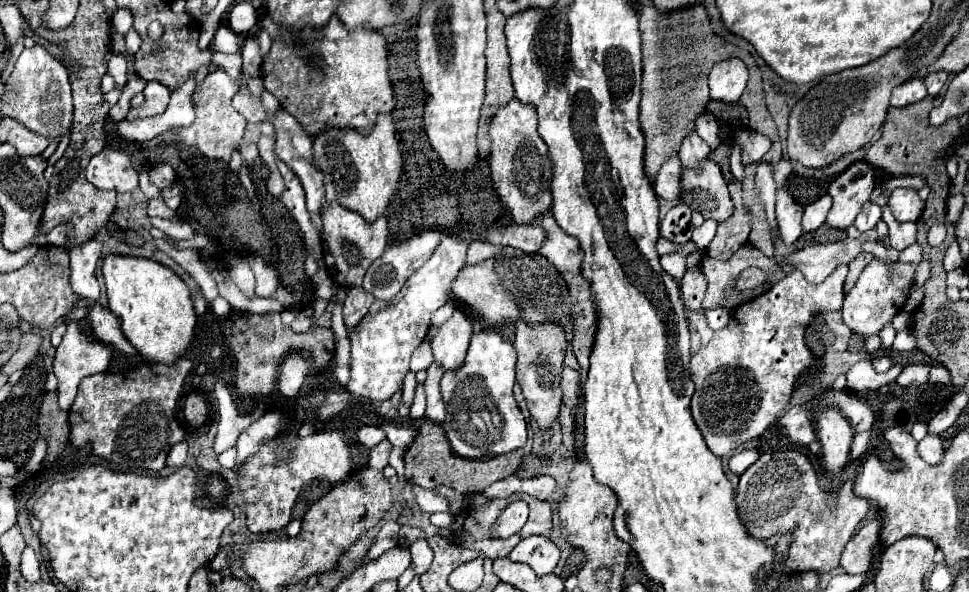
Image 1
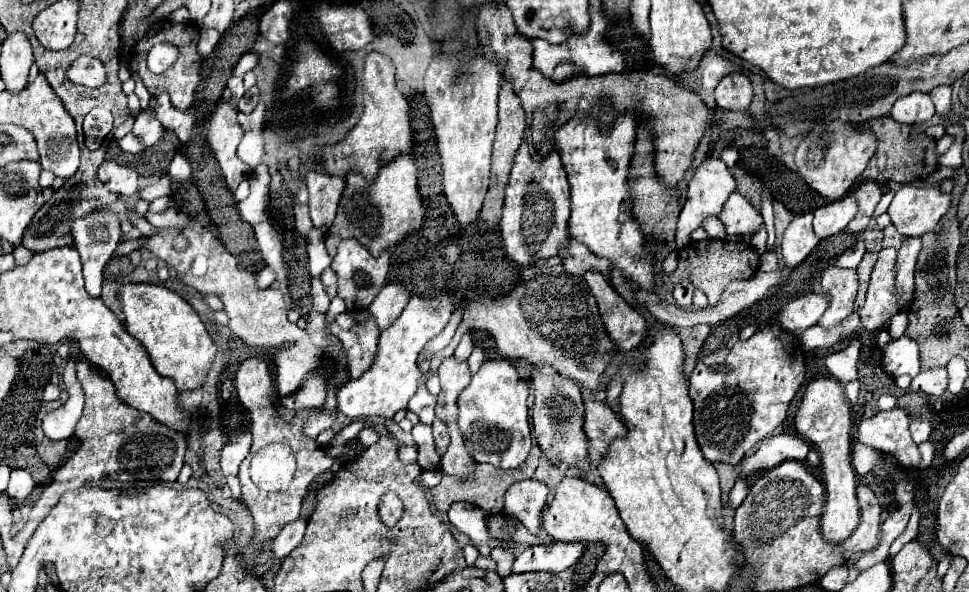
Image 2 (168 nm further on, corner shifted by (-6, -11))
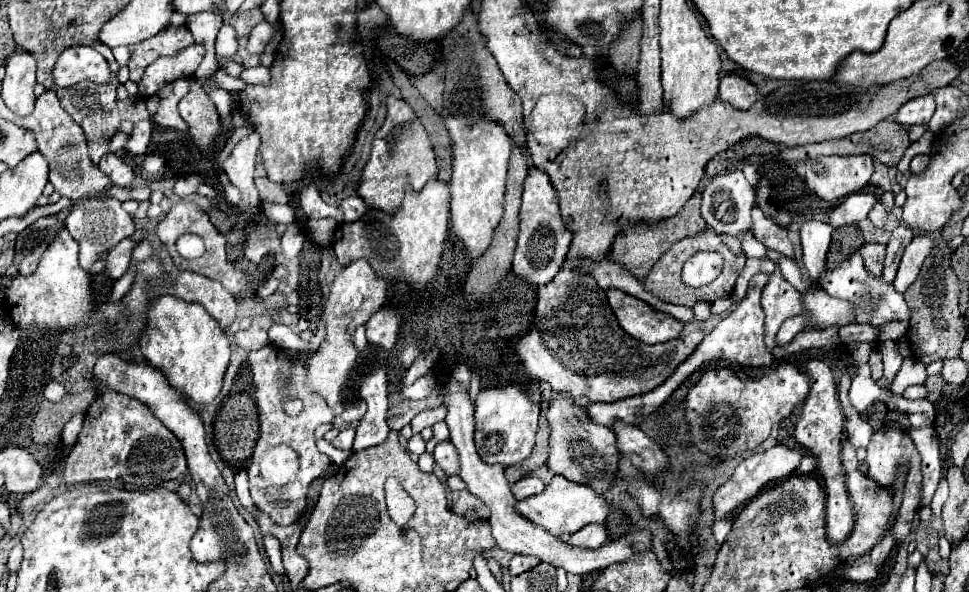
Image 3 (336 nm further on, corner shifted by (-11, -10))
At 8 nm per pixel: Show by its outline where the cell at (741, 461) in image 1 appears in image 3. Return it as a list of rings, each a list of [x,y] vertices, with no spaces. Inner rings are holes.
[[[726,516],[726,518],[722,518],[722,520],[718,520],[718,522],[714,524],[714,538],[716,538],[716,544],[718,544],[718,546],[722,546],[722,542],[726,540],[730,528],[732,528],[730,516]]]

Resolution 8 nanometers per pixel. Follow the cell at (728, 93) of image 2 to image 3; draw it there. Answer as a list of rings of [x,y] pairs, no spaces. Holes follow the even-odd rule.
[[[726,74],[720,82],[720,100],[738,110],[748,110],[758,100],[758,88],[736,74]]]

